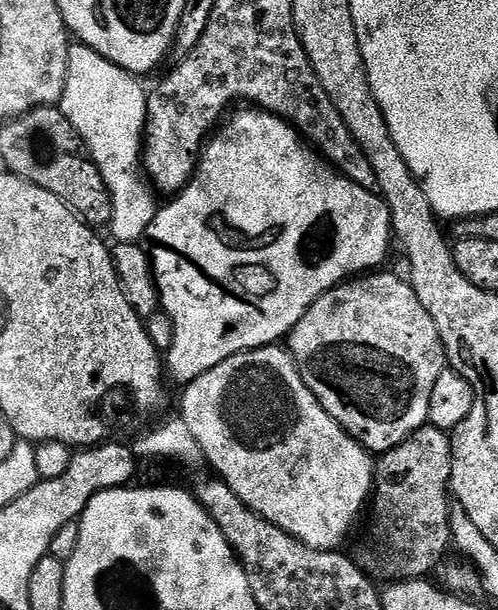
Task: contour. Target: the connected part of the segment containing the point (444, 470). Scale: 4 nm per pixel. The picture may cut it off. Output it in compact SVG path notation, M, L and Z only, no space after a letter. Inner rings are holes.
M430 424L423 426L420 430L415 431L411 437L398 442L391 450L382 451L378 455L377 461L373 466L373 493L369 498L369 514L371 510L371 538L376 542L375 546L375 562L379 565L379 570L385 577L391 578L387 580L423 580L428 577L427 574L431 569L434 571L444 559L443 553L449 550L451 543L450 534L450 508L452 499L449 497L449 483L451 480L451 440L444 431L439 430Z

